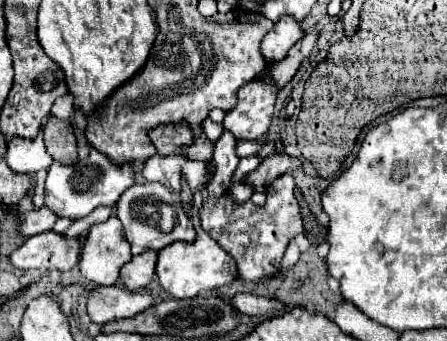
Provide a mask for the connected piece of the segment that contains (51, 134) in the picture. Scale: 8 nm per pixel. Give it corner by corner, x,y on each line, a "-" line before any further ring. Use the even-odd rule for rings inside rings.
51,117
43,127
43,141
53,161
59,161
63,165
73,165
77,161
75,135
73,135
73,127
69,121

